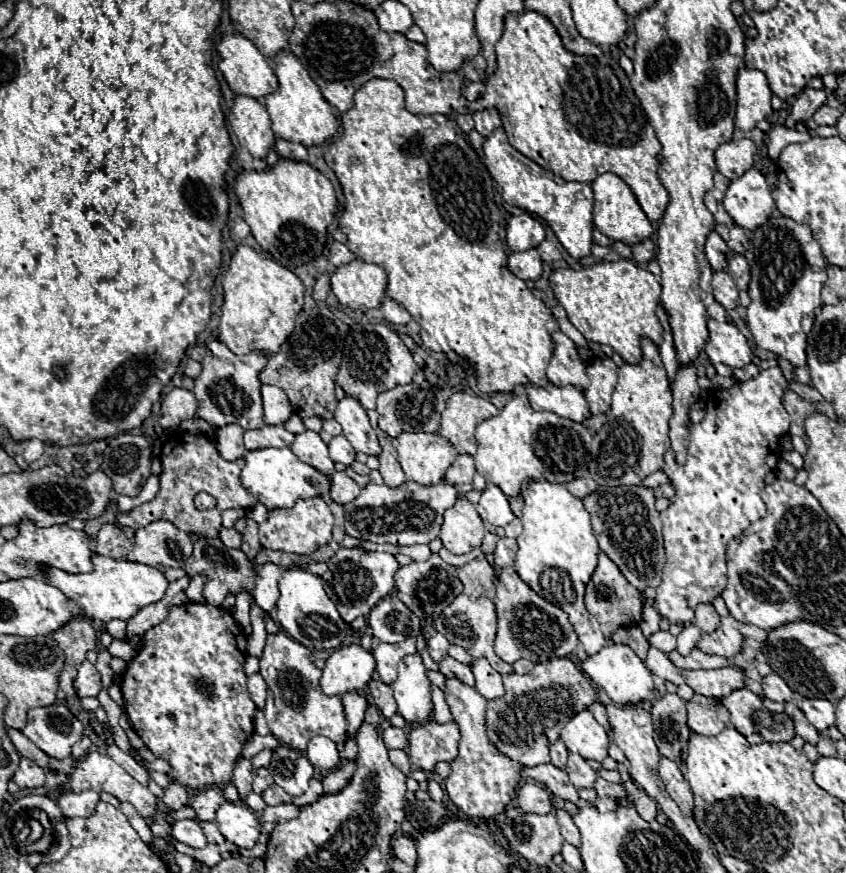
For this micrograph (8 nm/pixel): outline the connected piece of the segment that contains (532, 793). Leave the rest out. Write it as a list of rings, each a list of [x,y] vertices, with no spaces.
[[[525,782],[519,790],[519,808],[525,812],[535,812],[535,814],[549,814],[553,810],[551,798],[547,790],[541,784],[535,782]]]

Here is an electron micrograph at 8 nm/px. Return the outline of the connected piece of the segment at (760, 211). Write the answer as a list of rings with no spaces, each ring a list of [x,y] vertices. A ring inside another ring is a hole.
[[[757,168],[747,170],[729,184],[723,206],[737,226],[751,232],[763,226],[775,212],[775,200],[771,198],[767,180]]]

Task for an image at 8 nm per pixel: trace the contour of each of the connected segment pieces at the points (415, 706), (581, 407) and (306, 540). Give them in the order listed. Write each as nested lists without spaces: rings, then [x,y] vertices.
[[[409,654],[399,662],[399,678],[391,684],[399,714],[407,722],[421,724],[433,712],[431,680],[419,654]]]
[[[527,384],[525,390],[535,410],[555,412],[557,416],[569,418],[579,424],[591,416],[587,400],[583,392],[579,392],[579,388],[559,388],[555,384],[549,384],[547,388],[537,388]]]
[[[321,498],[297,500],[293,508],[271,510],[269,518],[263,524],[259,524],[259,540],[263,548],[291,554],[311,554],[319,546],[331,540],[331,528],[333,528],[333,514],[331,508]]]

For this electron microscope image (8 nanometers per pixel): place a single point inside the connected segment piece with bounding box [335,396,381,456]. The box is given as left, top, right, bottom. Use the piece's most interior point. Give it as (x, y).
(349, 413)

